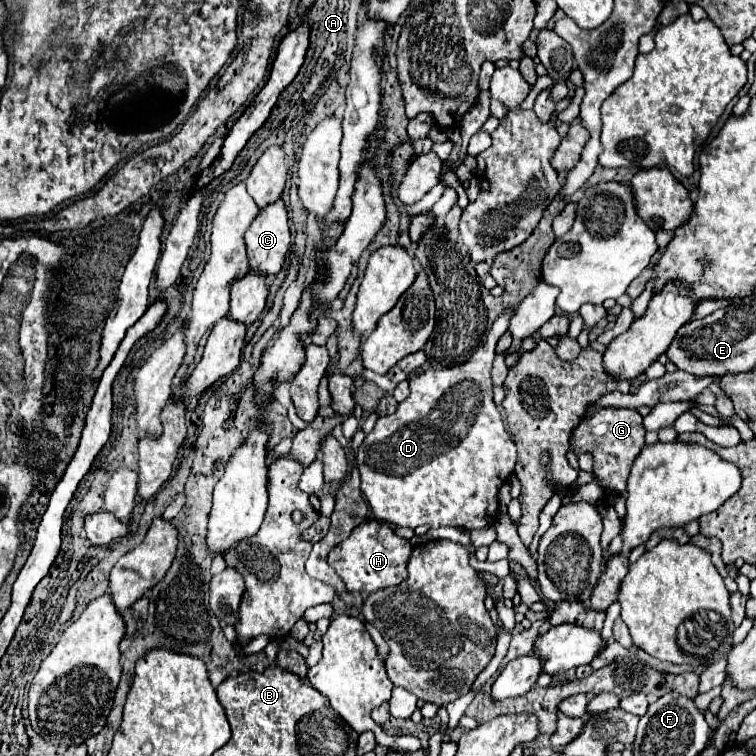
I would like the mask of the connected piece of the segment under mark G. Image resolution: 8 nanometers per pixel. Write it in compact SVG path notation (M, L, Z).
M601 409L599 413L587 415L585 421L571 435L571 447L575 449L575 453L589 451L593 455L595 459L593 471L607 493L625 491L629 469L635 457L641 453L643 445L645 445L643 417L635 409Z

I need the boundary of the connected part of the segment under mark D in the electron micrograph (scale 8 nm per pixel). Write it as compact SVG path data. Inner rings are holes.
M505 311L491 327L483 347L477 347L467 363L447 369L427 369L411 377L411 393L399 403L397 411L379 417L373 431L367 433L357 449L357 467L361 473L361 493L367 499L373 517L387 525L401 527L455 527L475 531L495 525L499 519L499 489L515 471L517 449L513 437L493 403L491 365L495 359L495 345L509 327L513 311Z

